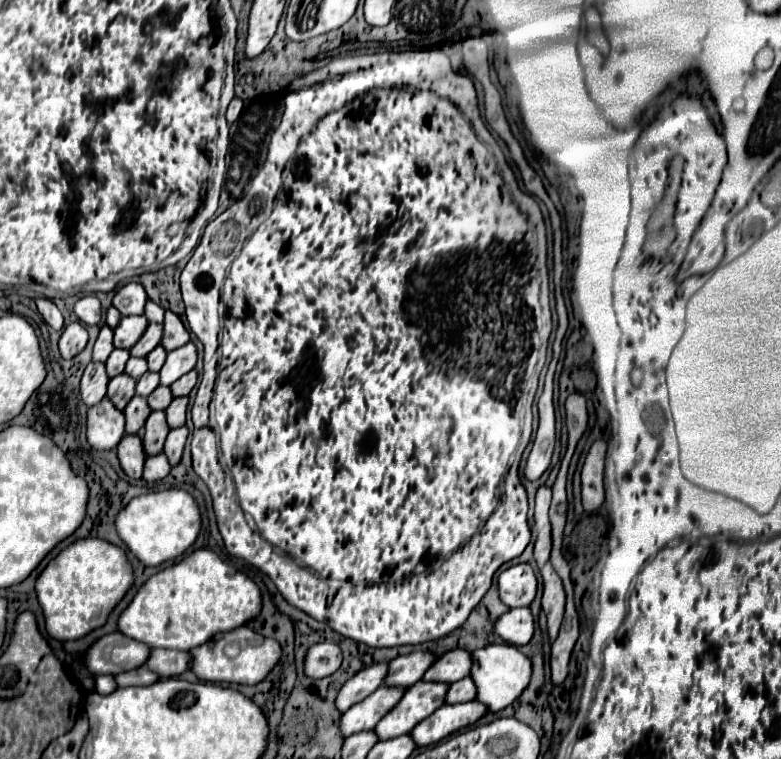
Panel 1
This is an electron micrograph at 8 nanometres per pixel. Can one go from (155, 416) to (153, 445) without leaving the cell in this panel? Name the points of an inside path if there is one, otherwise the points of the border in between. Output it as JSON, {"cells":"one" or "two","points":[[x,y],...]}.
{"cells":"one","points":[[150,446]]}

